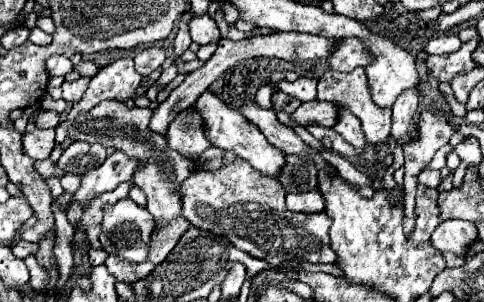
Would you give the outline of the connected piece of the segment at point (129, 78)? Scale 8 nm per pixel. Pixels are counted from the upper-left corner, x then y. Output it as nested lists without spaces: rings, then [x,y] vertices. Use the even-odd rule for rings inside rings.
[[[116,60],[110,66],[102,68],[90,80],[90,86],[88,86],[86,94],[82,96],[82,100],[72,106],[65,121],[55,128],[55,146],[64,142],[66,132],[73,126],[78,114],[88,112],[90,108],[94,108],[102,100],[124,102],[124,100],[132,98],[140,80],[142,80],[142,76],[134,70],[134,60]]]

